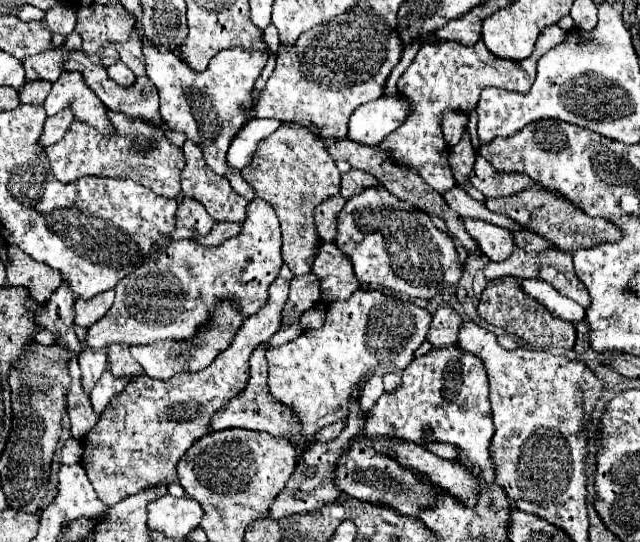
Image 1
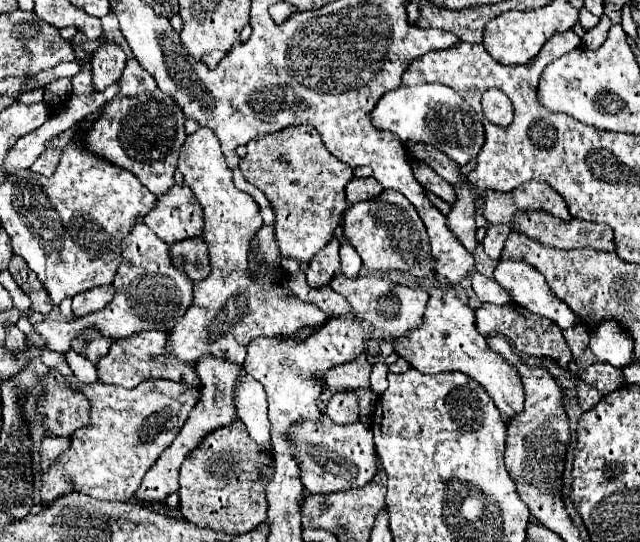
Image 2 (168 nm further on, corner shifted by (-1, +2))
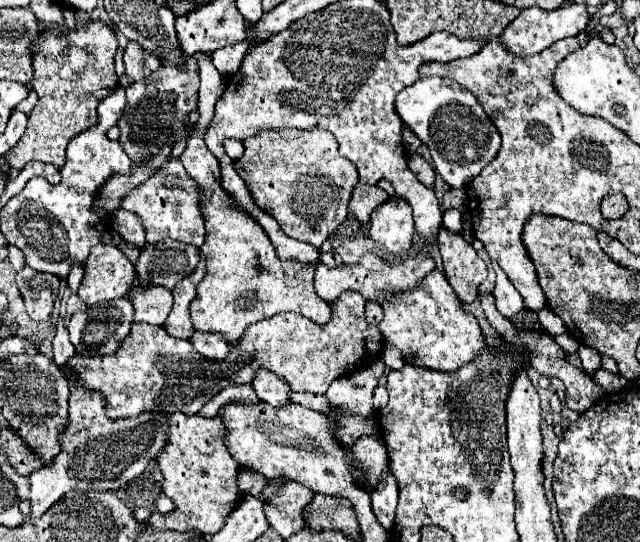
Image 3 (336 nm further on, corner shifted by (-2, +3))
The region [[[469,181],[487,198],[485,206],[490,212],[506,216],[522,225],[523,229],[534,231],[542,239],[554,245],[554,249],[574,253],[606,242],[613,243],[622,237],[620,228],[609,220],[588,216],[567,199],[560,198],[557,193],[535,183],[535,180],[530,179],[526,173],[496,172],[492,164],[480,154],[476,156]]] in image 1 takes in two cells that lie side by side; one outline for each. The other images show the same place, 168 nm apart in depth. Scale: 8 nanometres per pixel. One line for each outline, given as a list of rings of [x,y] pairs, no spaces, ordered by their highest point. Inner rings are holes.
[[[480,154],[476,156],[469,181],[487,199],[513,196],[534,187],[535,180],[519,173],[499,173]]]
[[[535,183],[534,187],[527,188],[527,190],[513,196],[487,199],[485,206],[490,212],[514,220],[515,223],[522,225],[523,229],[534,231],[542,239],[554,245],[554,249],[565,252],[574,253],[577,250],[592,248],[606,242],[613,243],[622,237],[620,228],[609,220],[588,216],[567,199],[560,198],[560,195],[543,188],[538,183]]]

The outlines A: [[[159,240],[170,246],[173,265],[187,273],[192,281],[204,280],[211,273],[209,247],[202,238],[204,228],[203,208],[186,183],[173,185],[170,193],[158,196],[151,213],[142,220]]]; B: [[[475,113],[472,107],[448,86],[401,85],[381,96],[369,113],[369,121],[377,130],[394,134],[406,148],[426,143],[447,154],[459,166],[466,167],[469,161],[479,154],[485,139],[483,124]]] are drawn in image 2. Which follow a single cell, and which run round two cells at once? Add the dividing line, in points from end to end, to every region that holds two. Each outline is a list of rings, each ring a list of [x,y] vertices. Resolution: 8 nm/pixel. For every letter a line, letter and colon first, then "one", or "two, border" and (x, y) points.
A: two, border (201, 236), (186, 237), (170, 246)
B: one

